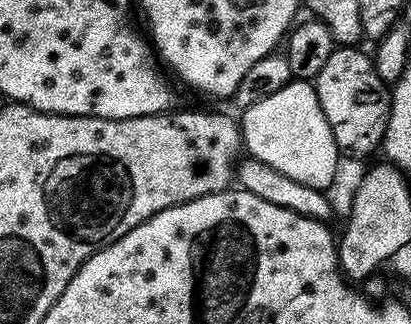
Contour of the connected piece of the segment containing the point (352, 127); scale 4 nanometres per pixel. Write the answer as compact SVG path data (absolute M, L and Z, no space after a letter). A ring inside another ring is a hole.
M341 45L319 69L315 86L323 117L331 125L338 148L349 156L366 157L380 148L389 128L390 88L379 77L372 58L361 52L357 45Z

